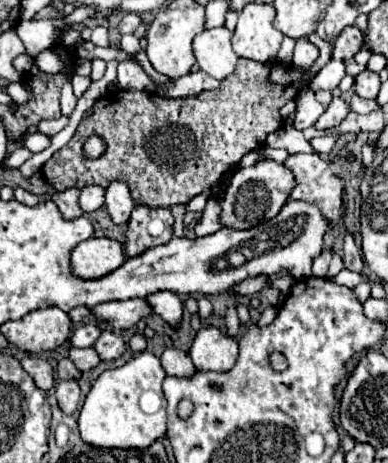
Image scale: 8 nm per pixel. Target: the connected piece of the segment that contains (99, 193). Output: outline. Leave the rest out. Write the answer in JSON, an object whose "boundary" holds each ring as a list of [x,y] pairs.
{"boundary":[[[87,185],[81,189],[79,195],[79,207],[87,213],[87,211],[95,211],[105,203],[105,189],[97,187],[97,185]]]}

